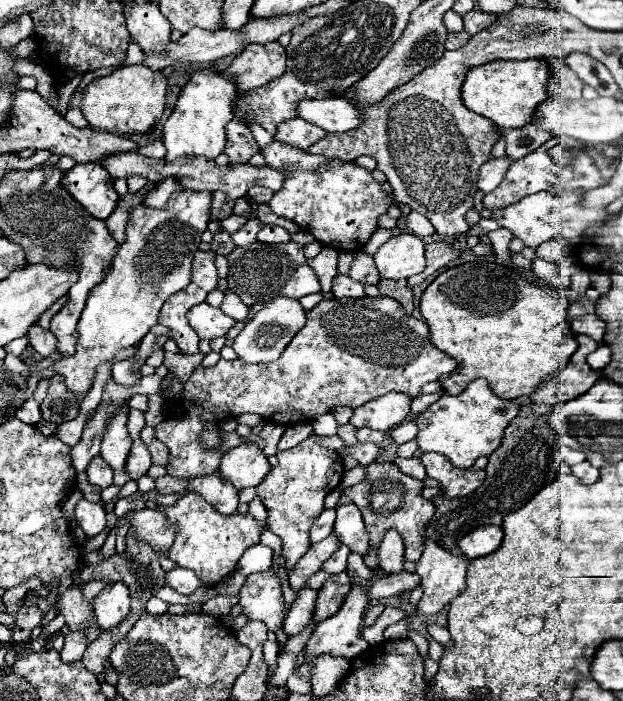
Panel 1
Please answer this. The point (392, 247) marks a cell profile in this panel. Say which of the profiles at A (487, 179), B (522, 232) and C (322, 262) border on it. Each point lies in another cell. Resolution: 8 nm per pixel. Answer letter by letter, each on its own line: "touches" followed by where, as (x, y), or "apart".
A: apart
B: apart
C: apart

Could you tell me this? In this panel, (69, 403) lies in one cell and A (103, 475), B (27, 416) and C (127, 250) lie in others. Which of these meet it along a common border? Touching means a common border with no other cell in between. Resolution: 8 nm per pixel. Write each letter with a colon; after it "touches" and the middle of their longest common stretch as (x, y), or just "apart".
A: apart
B: touches (40, 413)
C: touches (67, 387)

